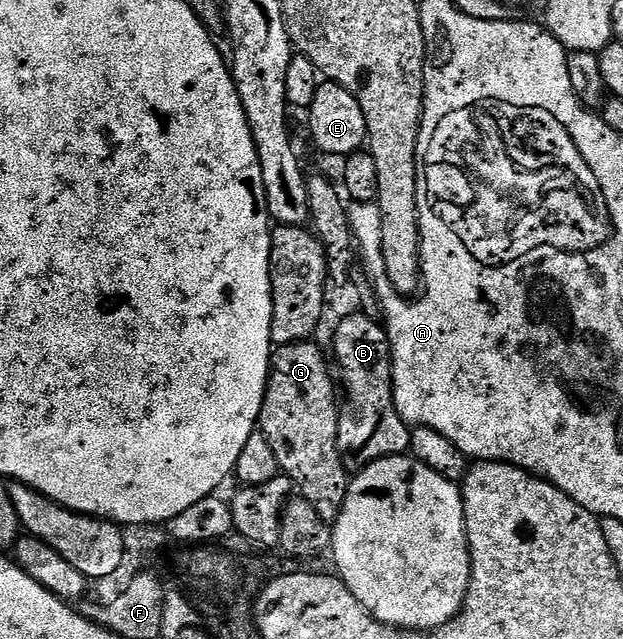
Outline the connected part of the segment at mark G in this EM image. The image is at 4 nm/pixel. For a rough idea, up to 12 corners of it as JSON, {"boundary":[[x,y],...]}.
{"boundary":[[274,349],[259,430],[323,520],[351,474],[331,366]]}

